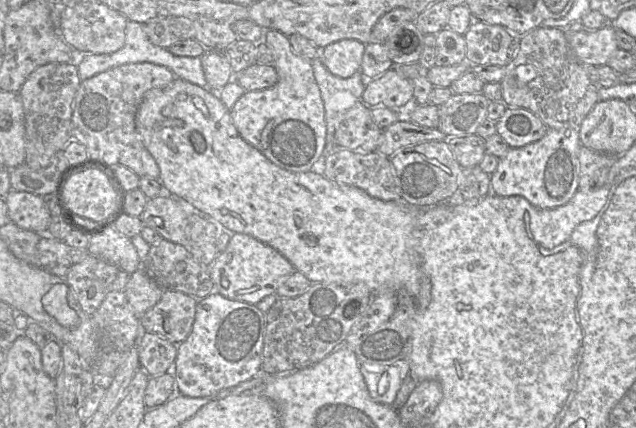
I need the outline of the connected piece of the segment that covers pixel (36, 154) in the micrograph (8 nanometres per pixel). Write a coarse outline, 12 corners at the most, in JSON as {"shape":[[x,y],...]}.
{"shape":[[76,63],[36,68],[19,91],[25,161],[47,167],[72,137]]}

